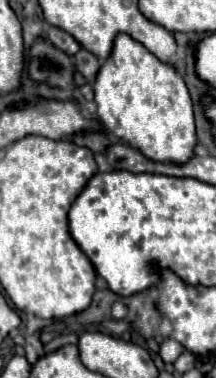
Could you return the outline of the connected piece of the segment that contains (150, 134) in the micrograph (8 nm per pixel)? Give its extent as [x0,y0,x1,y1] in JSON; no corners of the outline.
[93,34,197,164]

